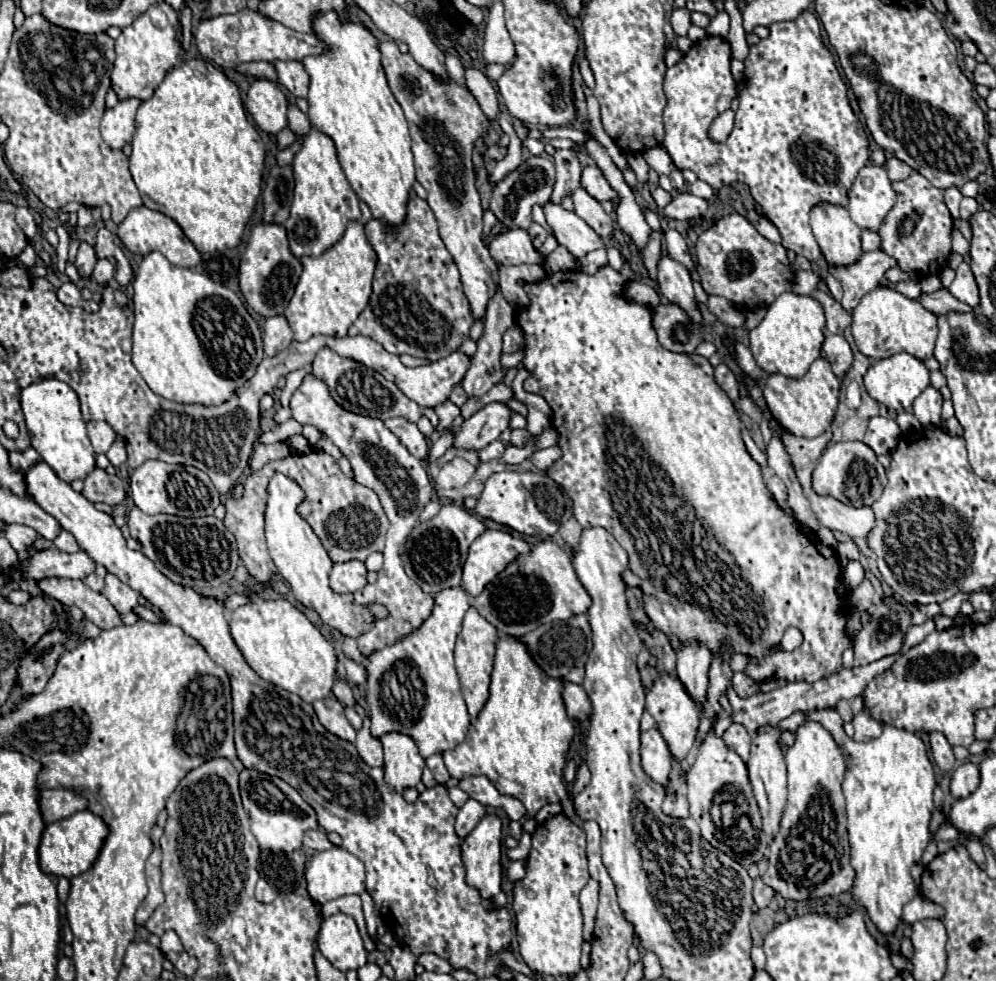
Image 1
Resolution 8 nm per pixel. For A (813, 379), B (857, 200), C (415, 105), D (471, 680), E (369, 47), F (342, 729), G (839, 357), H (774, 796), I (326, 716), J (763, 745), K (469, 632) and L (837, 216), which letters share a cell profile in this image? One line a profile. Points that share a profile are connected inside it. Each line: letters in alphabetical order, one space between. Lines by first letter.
A
B
C
D K
E
F I
G
H J
L

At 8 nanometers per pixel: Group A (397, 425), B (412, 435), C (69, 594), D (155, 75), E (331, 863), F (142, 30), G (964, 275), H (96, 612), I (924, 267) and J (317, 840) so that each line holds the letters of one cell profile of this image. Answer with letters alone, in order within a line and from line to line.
A B
C H
D F
E
G
I
J

